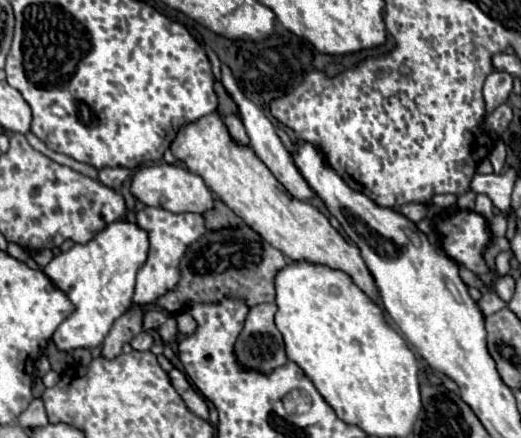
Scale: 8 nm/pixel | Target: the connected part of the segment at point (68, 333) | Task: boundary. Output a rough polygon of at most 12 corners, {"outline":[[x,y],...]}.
{"outline":[[125,219],[43,269],[75,311],[61,351],[95,349],[131,305],[149,235]]}

